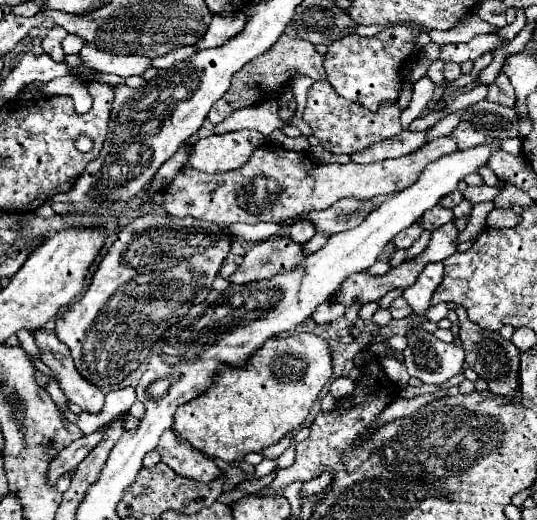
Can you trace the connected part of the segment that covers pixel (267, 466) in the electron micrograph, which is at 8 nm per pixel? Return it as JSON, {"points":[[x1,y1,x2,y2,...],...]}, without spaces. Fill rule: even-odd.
{"points":[[264,458,264,460,256,466,256,470,254,470,254,478,258,480,258,478,262,478,262,476,274,472,274,470,276,470,276,460,268,460,268,458]]}

